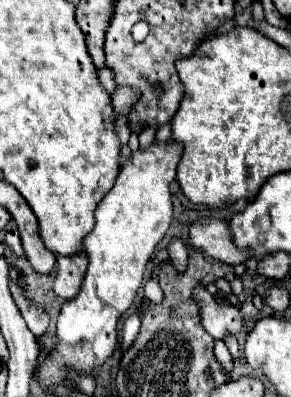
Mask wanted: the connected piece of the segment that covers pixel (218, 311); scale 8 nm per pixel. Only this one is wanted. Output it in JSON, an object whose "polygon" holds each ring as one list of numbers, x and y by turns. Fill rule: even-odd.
{"polygon":[[197,284,193,288,193,296,195,296,195,302,199,304,199,316,201,316,201,324,203,328,217,340,223,340,223,336,227,332,231,334,237,334,241,330,241,322,243,322,243,316,241,316,241,310,233,304,221,308,217,306,215,298,205,290,203,284]]}

